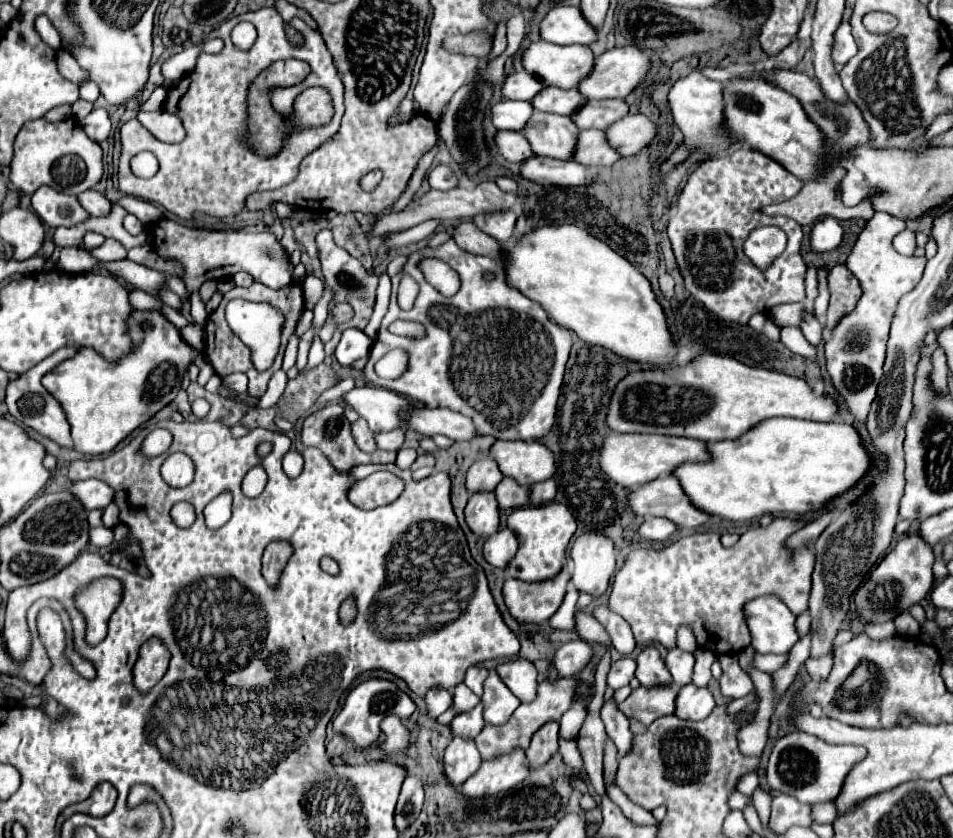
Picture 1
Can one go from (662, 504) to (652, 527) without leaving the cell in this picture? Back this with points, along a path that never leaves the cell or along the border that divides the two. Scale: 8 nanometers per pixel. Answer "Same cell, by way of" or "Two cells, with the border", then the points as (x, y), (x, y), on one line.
Two cells, with the border (645, 518), (668, 518), (679, 527), (679, 530)

